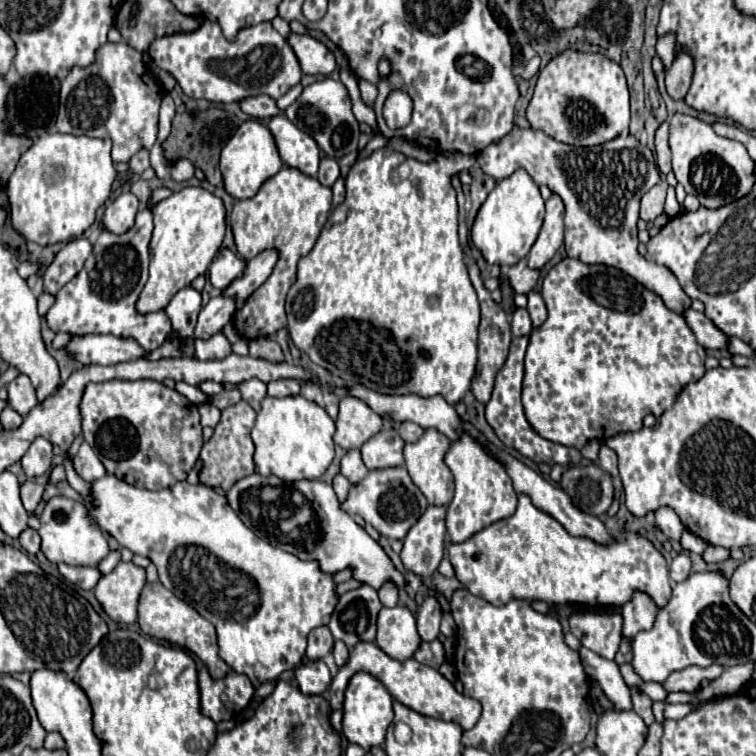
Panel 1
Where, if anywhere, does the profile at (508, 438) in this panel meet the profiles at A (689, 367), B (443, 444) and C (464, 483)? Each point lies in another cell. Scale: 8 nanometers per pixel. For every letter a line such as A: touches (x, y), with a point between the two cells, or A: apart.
A: touches (524, 411)
B: apart
C: apart

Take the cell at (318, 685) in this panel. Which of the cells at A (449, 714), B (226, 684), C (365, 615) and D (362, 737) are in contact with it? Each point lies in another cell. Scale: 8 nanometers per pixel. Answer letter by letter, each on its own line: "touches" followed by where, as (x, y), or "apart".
A: touches (329, 686)
B: apart
C: apart
D: apart

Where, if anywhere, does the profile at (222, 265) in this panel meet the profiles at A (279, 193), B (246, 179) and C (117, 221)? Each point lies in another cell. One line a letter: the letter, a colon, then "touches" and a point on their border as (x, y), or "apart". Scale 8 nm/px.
A: touches (241, 257)
B: apart
C: apart

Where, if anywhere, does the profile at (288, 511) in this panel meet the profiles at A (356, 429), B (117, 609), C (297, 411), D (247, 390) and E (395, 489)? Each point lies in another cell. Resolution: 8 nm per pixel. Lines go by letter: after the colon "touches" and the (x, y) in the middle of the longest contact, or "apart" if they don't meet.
A: apart
B: apart
C: touches (285, 480)
D: apart
E: touches (344, 511)

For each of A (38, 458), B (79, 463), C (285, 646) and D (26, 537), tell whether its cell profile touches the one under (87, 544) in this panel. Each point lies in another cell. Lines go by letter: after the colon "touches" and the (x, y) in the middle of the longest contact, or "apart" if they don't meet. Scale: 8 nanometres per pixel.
A: apart
B: apart
C: touches (91, 516)
D: touches (40, 539)

